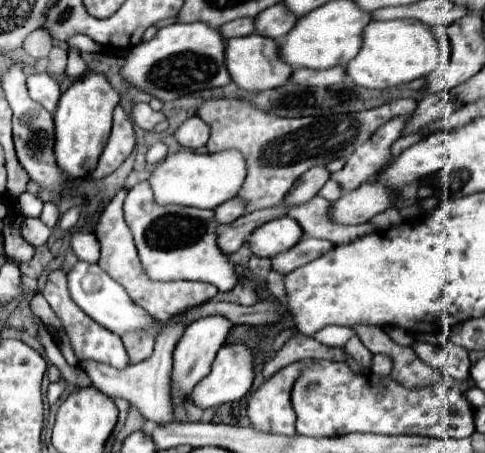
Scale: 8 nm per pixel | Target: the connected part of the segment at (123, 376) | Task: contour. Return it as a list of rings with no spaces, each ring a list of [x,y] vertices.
[[[171,323],[169,327],[165,327],[155,343],[155,351],[149,359],[145,359],[143,363],[135,363],[127,369],[113,369],[109,365],[103,363],[95,363],[95,361],[79,361],[79,369],[87,373],[87,377],[91,379],[91,383],[105,395],[109,397],[123,397],[129,403],[133,403],[149,421],[153,423],[169,423],[173,421],[173,411],[171,411],[171,401],[169,401],[169,373],[171,373],[171,355],[173,349],[179,341],[179,337],[183,335],[183,327],[179,323]]]

